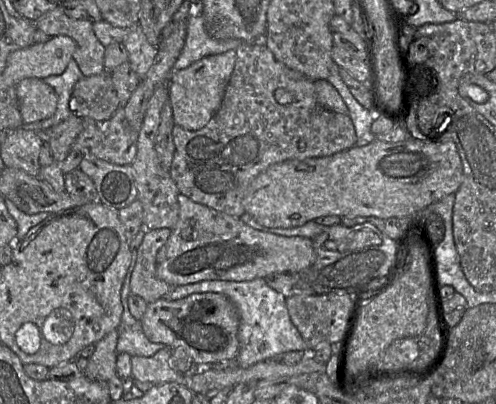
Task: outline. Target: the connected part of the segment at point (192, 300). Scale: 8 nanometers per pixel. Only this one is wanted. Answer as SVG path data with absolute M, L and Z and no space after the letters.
M194 293L175 301L161 298L148 304L140 324L151 342L171 349L183 348L195 366L200 368L234 364L239 351L237 309L226 296L219 293Z

